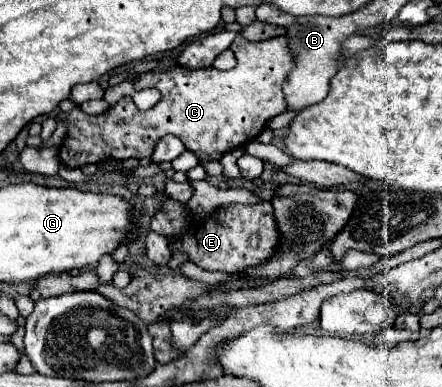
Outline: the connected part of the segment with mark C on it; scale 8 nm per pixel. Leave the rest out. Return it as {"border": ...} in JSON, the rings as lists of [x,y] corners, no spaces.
{"border":[[[238,35],[230,47],[236,55],[236,67],[230,71],[218,71],[214,67],[188,69],[172,67],[162,73],[144,73],[136,79],[134,89],[158,89],[162,99],[148,111],[136,109],[132,97],[122,97],[102,115],[86,115],[80,107],[74,107],[68,115],[60,113],[58,119],[68,123],[66,137],[60,145],[58,159],[70,169],[78,169],[88,163],[100,165],[104,159],[142,159],[150,157],[160,137],[172,133],[186,149],[206,159],[212,153],[228,153],[232,147],[242,147],[256,139],[268,119],[286,111],[282,83],[292,71],[292,53],[288,39],[274,37],[268,41],[246,41]]]}

